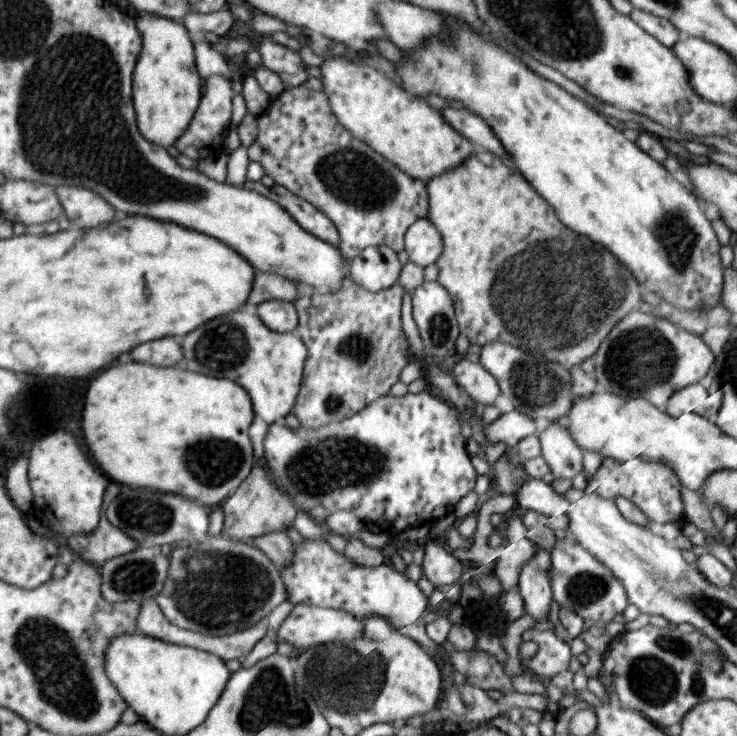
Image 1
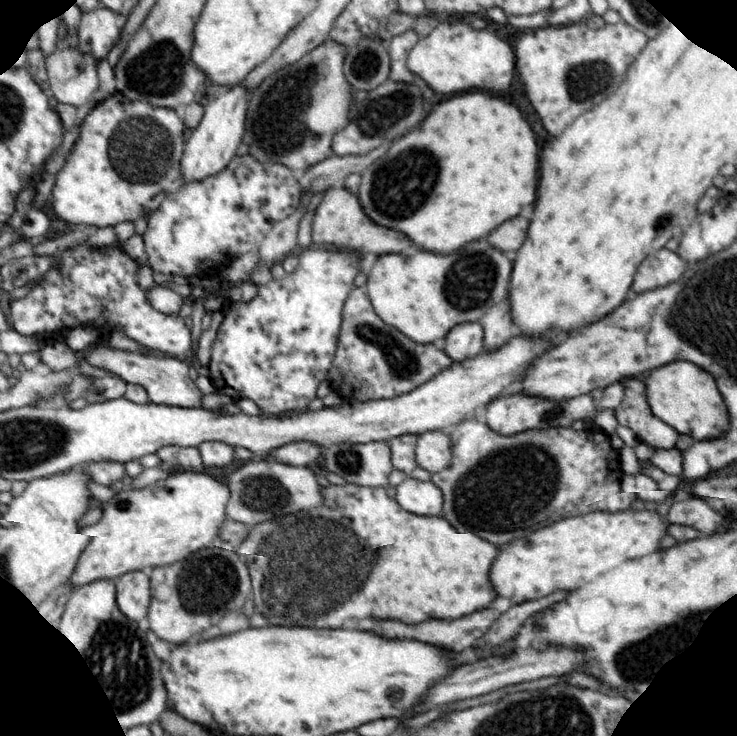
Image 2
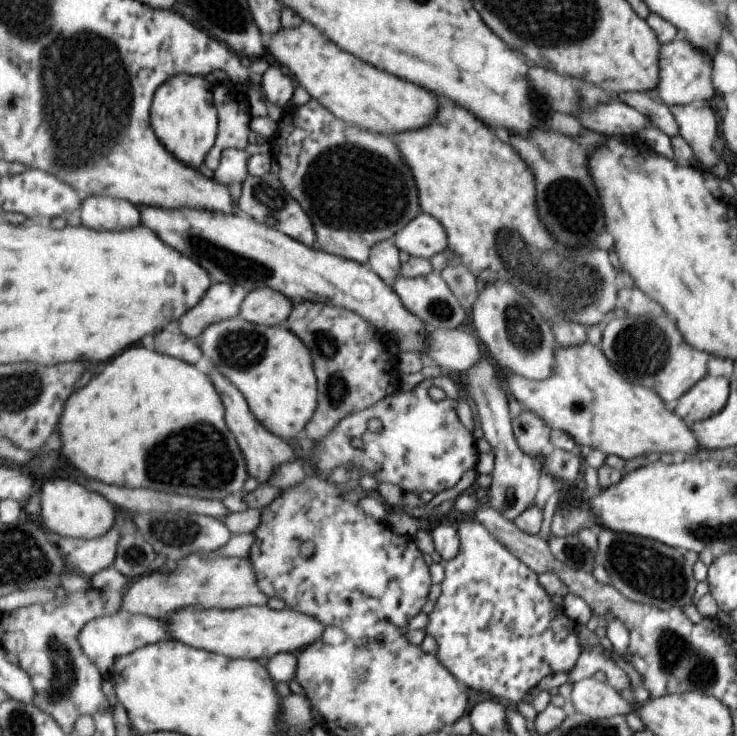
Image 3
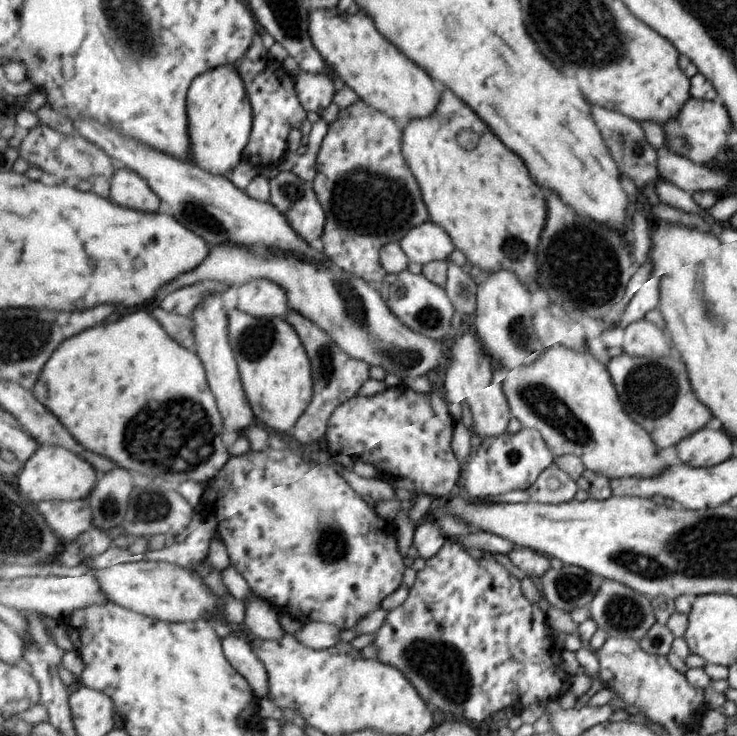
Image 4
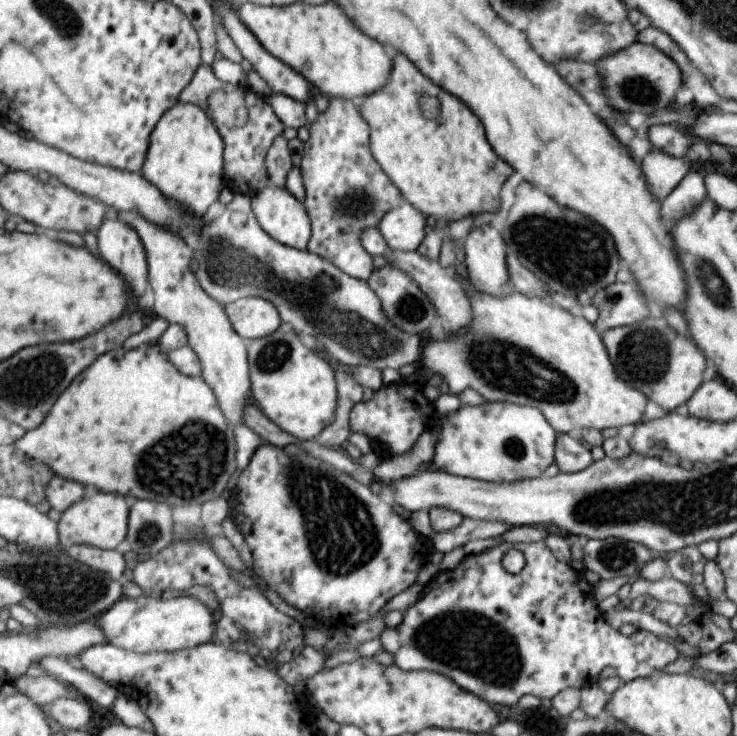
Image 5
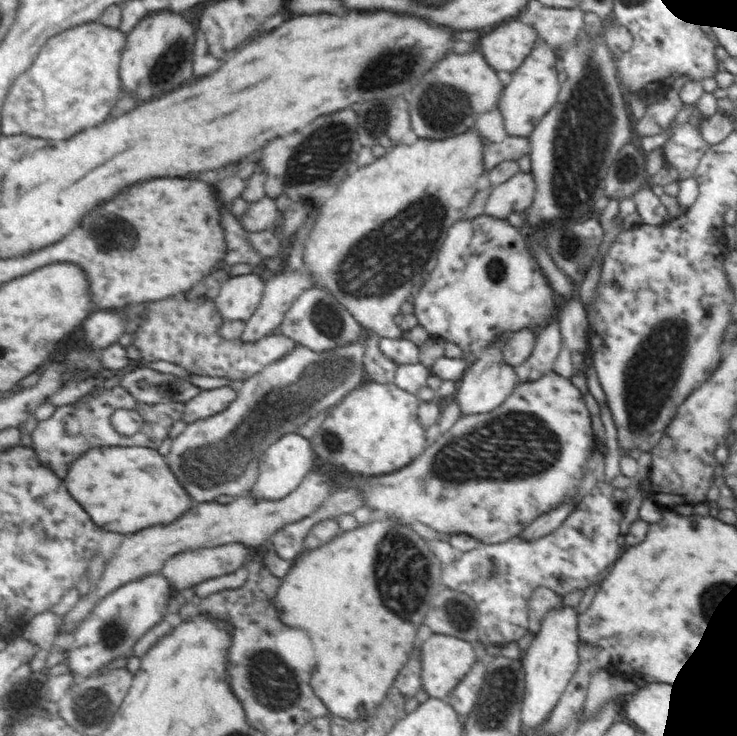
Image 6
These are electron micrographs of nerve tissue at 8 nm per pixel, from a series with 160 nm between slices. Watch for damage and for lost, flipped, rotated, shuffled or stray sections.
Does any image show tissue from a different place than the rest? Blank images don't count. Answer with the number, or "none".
none

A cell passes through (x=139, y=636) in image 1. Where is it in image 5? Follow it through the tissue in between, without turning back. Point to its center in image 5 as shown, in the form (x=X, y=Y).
(x=221, y=718)

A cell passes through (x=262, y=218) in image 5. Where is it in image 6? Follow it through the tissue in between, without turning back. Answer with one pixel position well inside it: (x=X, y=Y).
(x=211, y=401)

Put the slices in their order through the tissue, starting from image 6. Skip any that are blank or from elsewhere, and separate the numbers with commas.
6, 5, 4, 3, 2, 1

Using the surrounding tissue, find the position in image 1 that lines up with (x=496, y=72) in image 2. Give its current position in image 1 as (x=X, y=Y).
(x=51, y=468)

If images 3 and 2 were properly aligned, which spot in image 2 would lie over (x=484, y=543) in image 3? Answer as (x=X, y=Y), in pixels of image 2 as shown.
(x=154, y=340)

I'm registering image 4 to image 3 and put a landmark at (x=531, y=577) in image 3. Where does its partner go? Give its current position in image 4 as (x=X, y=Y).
(x=503, y=597)

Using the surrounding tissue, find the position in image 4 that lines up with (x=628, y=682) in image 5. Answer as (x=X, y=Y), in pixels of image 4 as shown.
(x=583, y=715)

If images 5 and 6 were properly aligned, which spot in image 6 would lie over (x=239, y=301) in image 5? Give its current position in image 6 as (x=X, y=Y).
(x=266, y=472)

